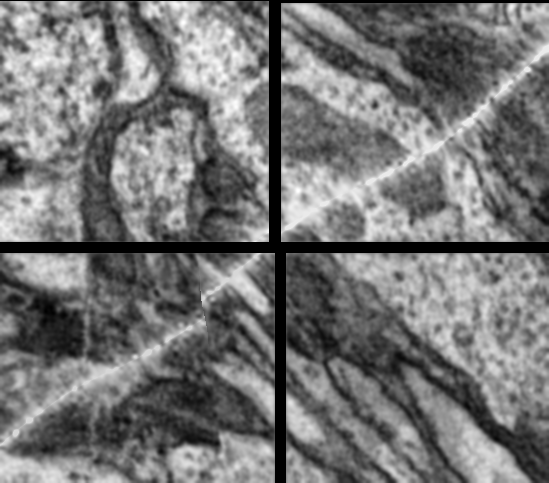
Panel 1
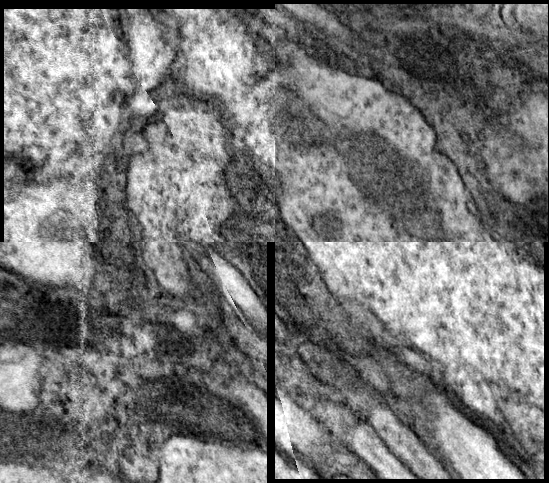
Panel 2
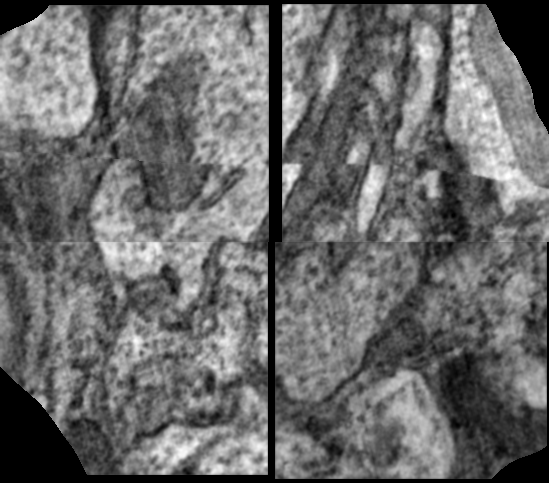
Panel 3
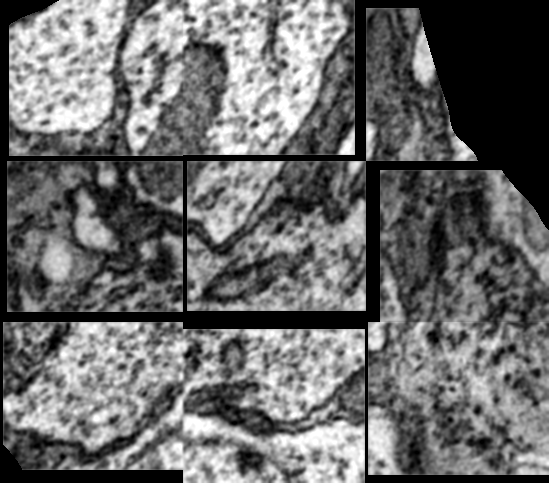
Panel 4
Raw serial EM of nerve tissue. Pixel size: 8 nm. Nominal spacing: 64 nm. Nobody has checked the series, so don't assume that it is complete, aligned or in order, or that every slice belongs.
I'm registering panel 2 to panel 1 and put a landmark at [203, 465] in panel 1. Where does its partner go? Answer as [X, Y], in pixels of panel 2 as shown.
[191, 458]

